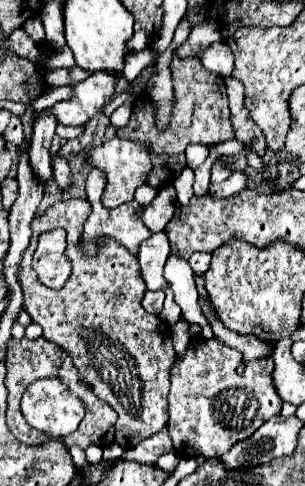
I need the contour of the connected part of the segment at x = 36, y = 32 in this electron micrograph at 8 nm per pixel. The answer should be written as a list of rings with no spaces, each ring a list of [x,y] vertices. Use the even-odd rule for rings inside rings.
[[[40,16],[30,18],[30,20],[24,24],[24,30],[28,32],[28,36],[30,36],[34,42],[38,42],[38,44],[44,42],[44,26],[42,26]]]

